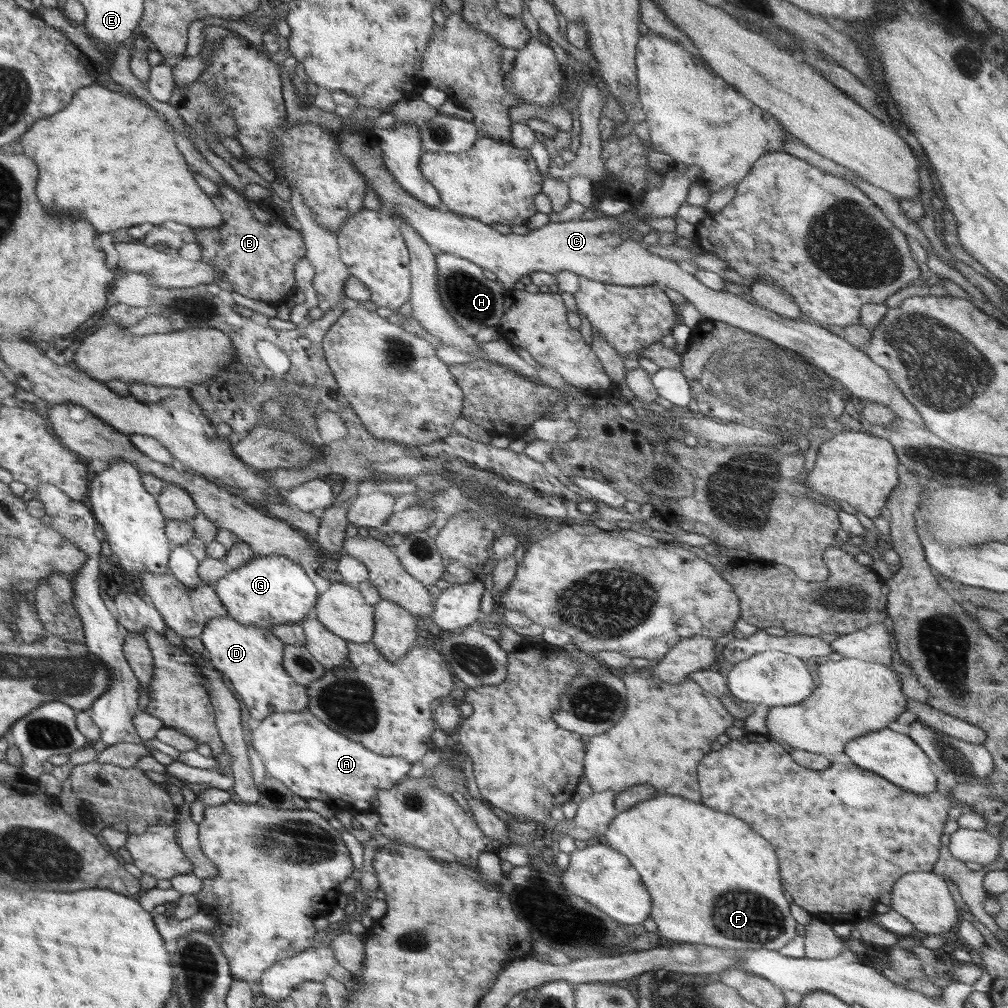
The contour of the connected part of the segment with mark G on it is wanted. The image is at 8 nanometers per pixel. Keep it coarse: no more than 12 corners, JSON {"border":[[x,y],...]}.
{"border":[[254,556],[214,583],[227,614],[300,624],[318,592],[300,564]]}

